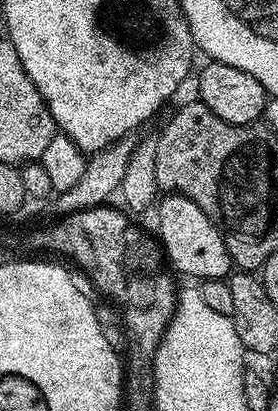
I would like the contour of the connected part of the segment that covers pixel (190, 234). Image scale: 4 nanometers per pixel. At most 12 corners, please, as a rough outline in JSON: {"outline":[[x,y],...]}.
{"outline":[[156,202],[156,237],[169,265],[190,278],[225,279],[222,231],[195,202]]}

